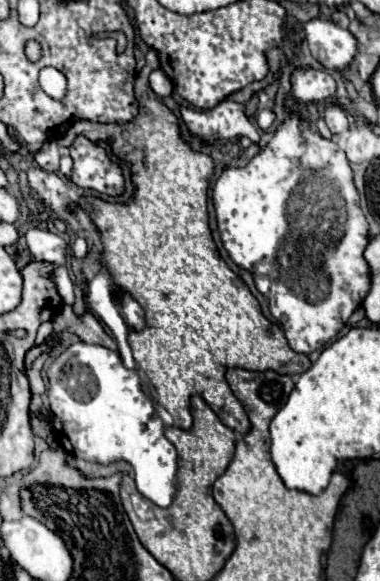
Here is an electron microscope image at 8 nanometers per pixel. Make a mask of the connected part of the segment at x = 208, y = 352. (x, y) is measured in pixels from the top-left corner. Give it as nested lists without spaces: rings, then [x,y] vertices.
[[[146,65],[136,81],[134,93],[140,103],[140,113],[130,123],[90,123],[80,119],[58,141],[60,145],[70,145],[76,135],[86,135],[92,141],[108,141],[118,159],[126,159],[134,165],[134,185],[136,195],[130,203],[108,203],[98,197],[82,197],[80,207],[90,215],[102,233],[102,263],[110,273],[112,283],[130,293],[146,313],[146,327],[140,333],[128,333],[128,343],[134,351],[134,361],[140,371],[144,371],[152,385],[152,399],[166,407],[178,423],[180,429],[192,427],[190,397],[200,395],[220,421],[232,431],[246,435],[250,431],[248,415],[242,403],[234,397],[228,381],[224,379],[226,369],[240,367],[248,371],[274,371],[280,375],[300,375],[310,369],[308,355],[294,353],[288,347],[286,337],[280,331],[272,331],[272,323],[262,315],[256,297],[250,293],[246,283],[226,265],[226,261],[216,251],[212,231],[208,225],[208,185],[214,175],[214,161],[210,155],[194,151],[180,135],[178,117],[158,101],[156,93],[148,85],[148,75],[152,67]]]

